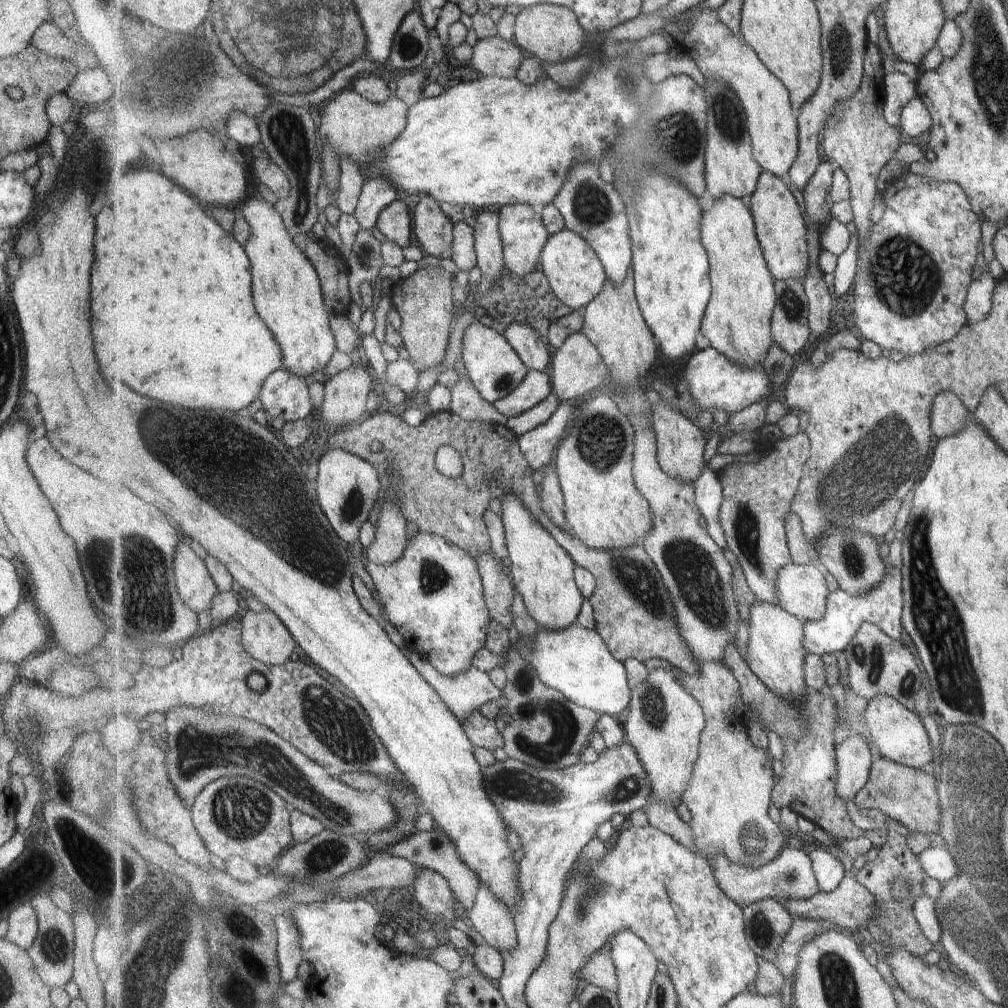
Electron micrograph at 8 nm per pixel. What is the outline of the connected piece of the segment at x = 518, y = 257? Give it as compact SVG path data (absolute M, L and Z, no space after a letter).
M513 204L501 207L499 210L499 228L501 228L501 238L503 238L506 269L511 274L515 274L518 279L527 278L531 272L535 272L537 264L542 264L542 253L551 236L546 230L537 208L529 204Z

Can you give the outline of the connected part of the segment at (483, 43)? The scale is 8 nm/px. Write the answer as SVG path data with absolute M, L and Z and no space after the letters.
M498 35L478 41L470 65L485 77L516 78L523 60L518 44Z

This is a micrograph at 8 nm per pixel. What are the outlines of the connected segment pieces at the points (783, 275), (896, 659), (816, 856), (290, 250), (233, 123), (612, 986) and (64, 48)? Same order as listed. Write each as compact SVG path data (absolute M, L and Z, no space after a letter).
M763 171L759 178L758 188L754 196L748 200L748 205L750 212L754 214L759 242L761 242L767 264L770 265L771 273L774 274L774 279L779 281L798 279L804 282L809 267L807 226L803 221L801 208L785 181L771 172Z
M865 621L845 655L850 664L849 685L867 701L879 695L895 697L905 708L915 711L915 693L921 688L921 670L913 656L894 638L887 636L882 628Z
M822 846L808 855L818 877L820 891L834 892L837 890L846 879L847 871L843 862Z
M258 195L242 202L240 210L251 226L251 238L244 249L252 263L255 306L282 346L284 368L312 381L309 374L323 370L338 352L319 274L294 244L274 206Z
M241 110L231 112L231 116L227 116L225 126L227 136L236 141L241 148L255 148L259 142L262 142L258 120Z
M595 953L579 976L583 984L594 984L616 993L620 987L616 966L610 953Z
M50 20L43 22L33 32L29 44L51 58L67 60L67 62L75 64L79 71L85 71L99 65L99 61L94 59L86 46L74 44L73 40L65 38Z

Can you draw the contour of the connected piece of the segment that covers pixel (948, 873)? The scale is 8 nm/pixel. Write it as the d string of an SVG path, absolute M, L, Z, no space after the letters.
M931 844L923 852L917 854L919 865L922 866L926 877L939 882L947 882L957 876L957 868L953 858L939 846Z

